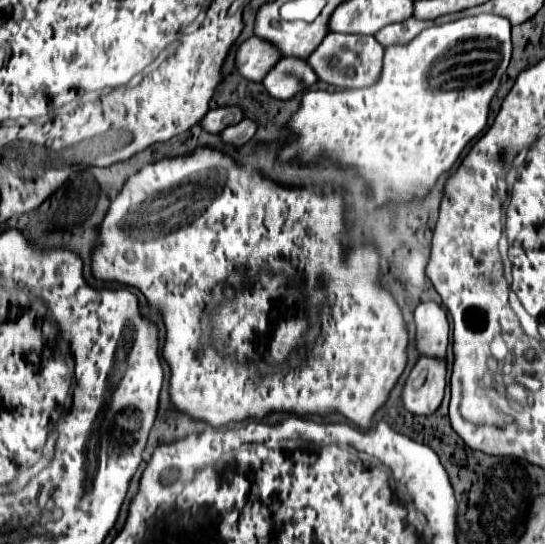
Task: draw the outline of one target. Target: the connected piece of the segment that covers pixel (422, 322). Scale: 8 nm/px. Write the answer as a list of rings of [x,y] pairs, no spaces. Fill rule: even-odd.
[[[426,301],[416,307],[414,321],[418,339],[416,349],[420,351],[420,355],[444,357],[450,339],[450,325],[446,319],[446,311],[438,303]]]

